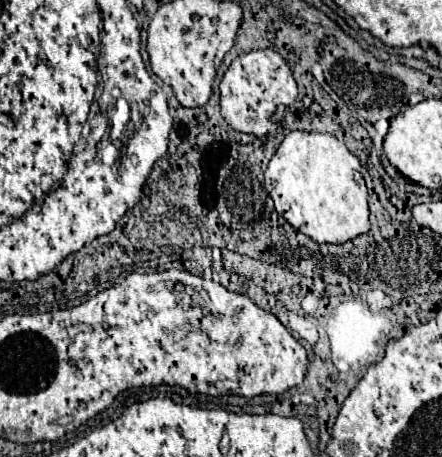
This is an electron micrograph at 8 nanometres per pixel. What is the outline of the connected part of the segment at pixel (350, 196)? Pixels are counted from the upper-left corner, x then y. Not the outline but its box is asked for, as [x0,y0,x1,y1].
[263,130,370,244]

